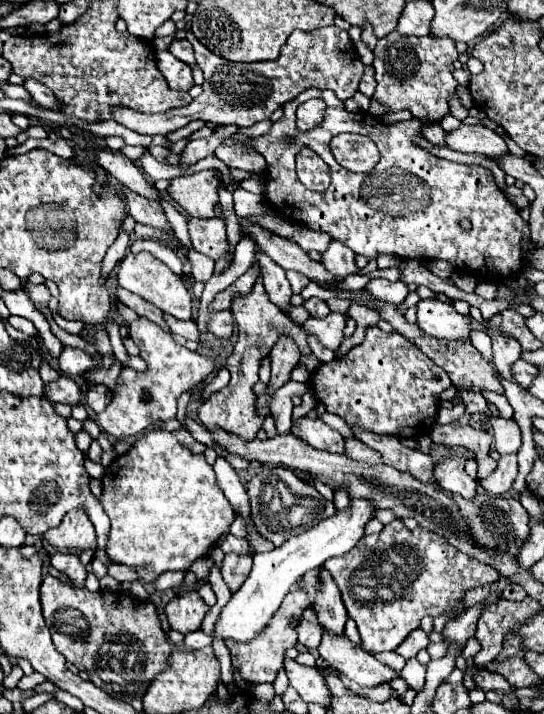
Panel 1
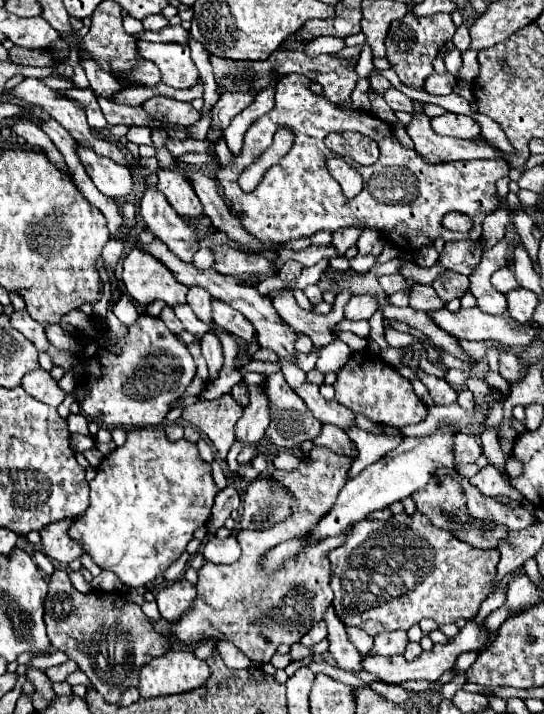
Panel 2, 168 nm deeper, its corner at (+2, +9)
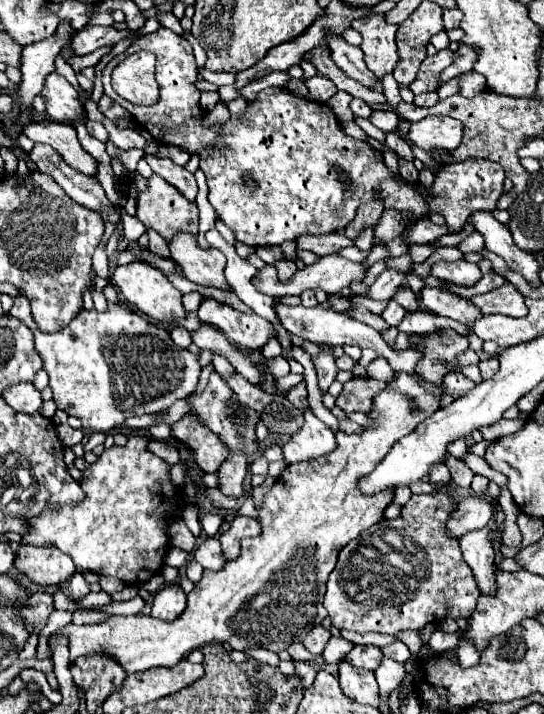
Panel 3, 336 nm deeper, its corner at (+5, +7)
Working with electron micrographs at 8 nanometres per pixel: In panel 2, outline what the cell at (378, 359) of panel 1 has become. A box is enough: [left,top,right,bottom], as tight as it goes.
[333,349,427,429]

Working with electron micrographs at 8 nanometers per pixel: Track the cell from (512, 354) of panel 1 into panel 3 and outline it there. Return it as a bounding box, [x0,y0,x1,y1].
[432,261,482,287]

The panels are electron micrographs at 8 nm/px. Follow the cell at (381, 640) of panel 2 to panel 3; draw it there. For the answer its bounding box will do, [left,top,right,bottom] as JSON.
[346,645,384,671]

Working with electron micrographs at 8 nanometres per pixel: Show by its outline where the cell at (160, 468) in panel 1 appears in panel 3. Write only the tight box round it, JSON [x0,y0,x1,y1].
[24,435,184,583]

